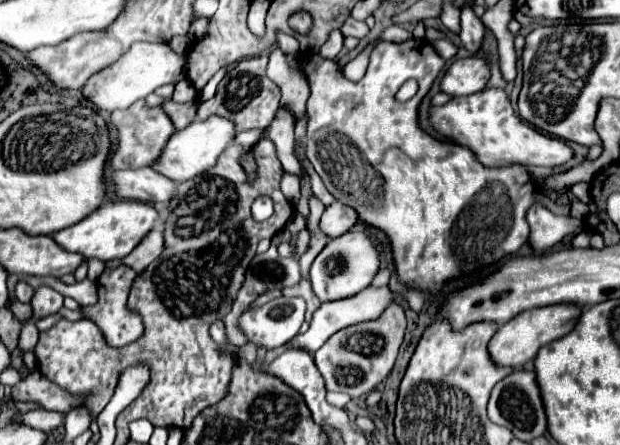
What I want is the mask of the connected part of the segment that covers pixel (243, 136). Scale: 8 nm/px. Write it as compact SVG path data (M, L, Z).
M252 129L252 131L240 131L234 135L234 143L248 147L252 141L256 141L256 137L260 135L260 129Z

